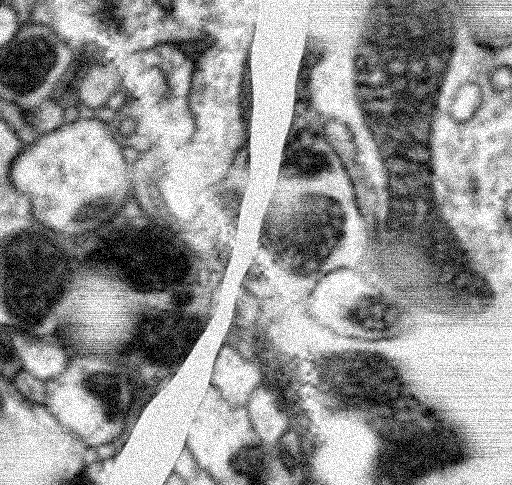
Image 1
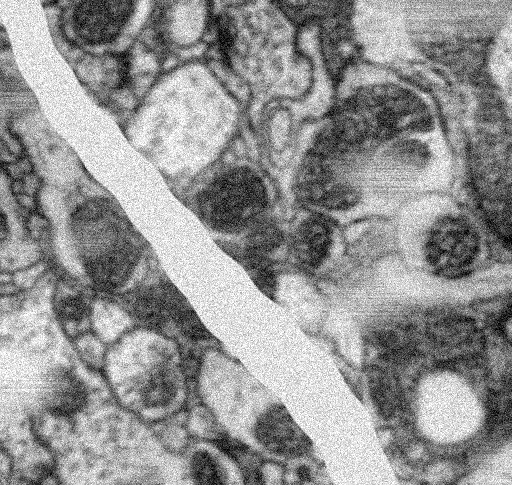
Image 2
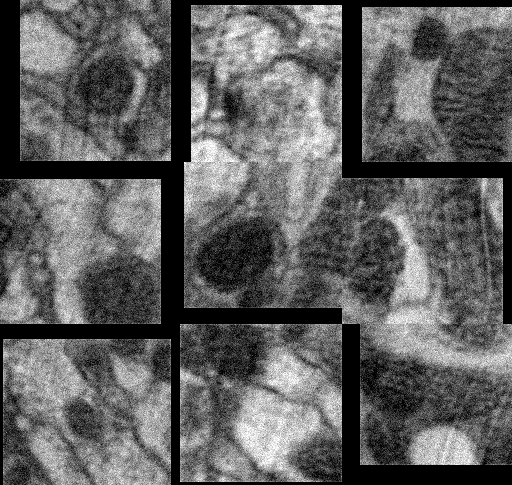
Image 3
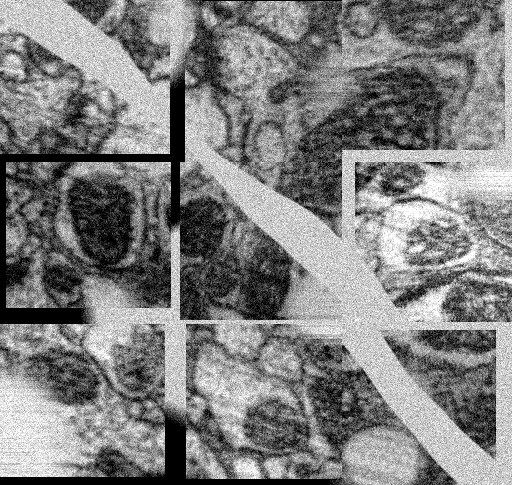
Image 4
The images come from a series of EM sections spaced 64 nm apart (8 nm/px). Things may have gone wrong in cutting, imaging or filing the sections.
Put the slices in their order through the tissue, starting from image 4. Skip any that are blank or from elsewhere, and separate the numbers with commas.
4, 2, 3, 1

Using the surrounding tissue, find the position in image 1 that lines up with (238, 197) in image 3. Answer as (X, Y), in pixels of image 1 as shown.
(118, 203)

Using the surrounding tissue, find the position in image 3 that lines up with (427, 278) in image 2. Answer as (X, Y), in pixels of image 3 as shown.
(439, 346)

